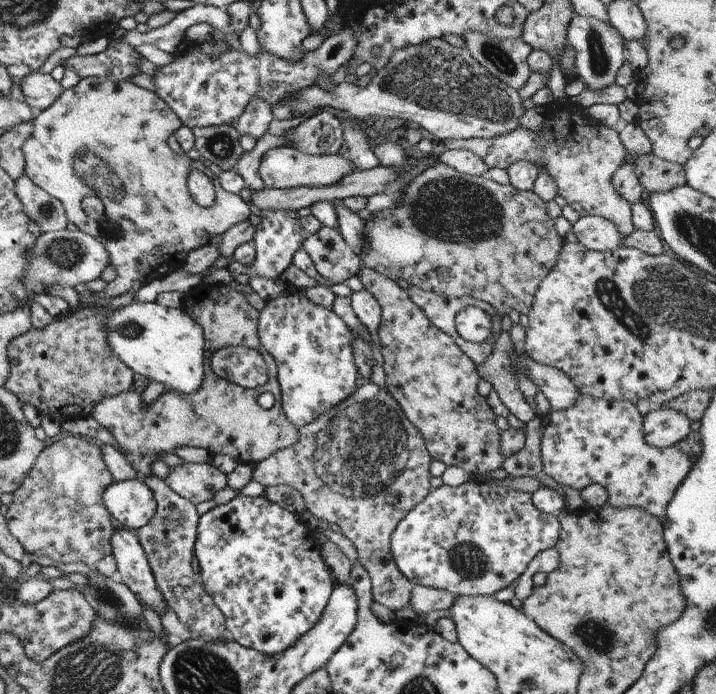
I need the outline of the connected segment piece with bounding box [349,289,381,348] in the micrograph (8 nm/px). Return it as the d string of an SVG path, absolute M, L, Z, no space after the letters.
M366 289L351 293L349 300L351 300L350 305L357 320L359 320L368 330L369 339L371 339L373 345L381 348L377 334L377 328L380 321L380 306L378 305L378 302Z

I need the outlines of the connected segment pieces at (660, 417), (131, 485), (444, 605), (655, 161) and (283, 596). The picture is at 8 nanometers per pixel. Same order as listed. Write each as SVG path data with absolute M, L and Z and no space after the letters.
M653 406L644 414L642 432L649 446L673 447L691 432L691 420L667 406Z
M138 477L111 482L102 499L110 516L127 529L137 530L147 524L156 510L153 493Z
M413 585L411 594L409 594L408 605L420 615L435 610L449 610L455 600L457 600L457 594L447 592L446 590Z
M653 152L633 160L633 172L639 178L643 192L667 192L675 186L685 184L685 174L680 164L657 158Z
M236 492L235 496L225 504L216 505L214 508L209 509L204 514L198 516L197 534L193 545L193 554L197 558L197 566L200 570L200 579L203 590L211 597L215 606L221 611L224 616L226 635L228 638L235 640L237 644L257 650L261 654L277 654L286 650L287 646L291 646L299 636L305 634L321 616L323 608L325 608L327 595L333 590L334 582L331 578L329 568L321 558L319 542L311 533L312 529L305 527L301 522L297 521L295 514L291 511L283 510L277 504L269 502L263 494L256 497L249 497Z

